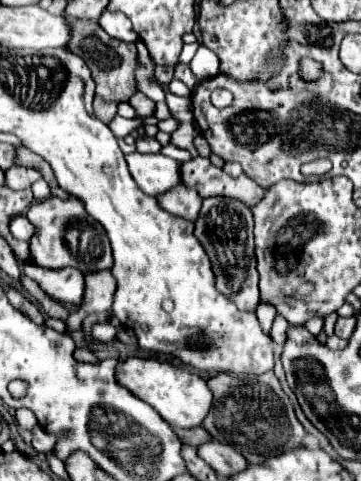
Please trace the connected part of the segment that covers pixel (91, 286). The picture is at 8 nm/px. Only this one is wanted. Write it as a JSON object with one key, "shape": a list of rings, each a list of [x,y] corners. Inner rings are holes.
{"shape":[[[100,271],[94,275],[86,275],[86,303],[80,305],[78,313],[70,313],[66,319],[66,331],[78,331],[80,323],[90,313],[106,313],[112,309],[116,291],[116,279],[110,271]]]}

